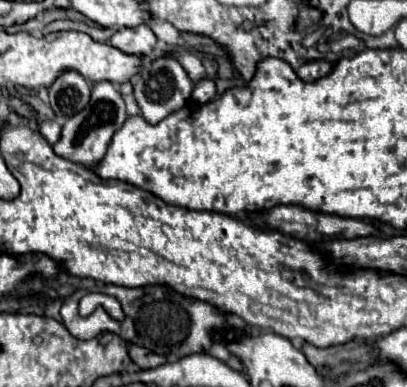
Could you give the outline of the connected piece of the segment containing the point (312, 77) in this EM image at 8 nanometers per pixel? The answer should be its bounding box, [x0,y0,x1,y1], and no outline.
[297,61,331,81]

